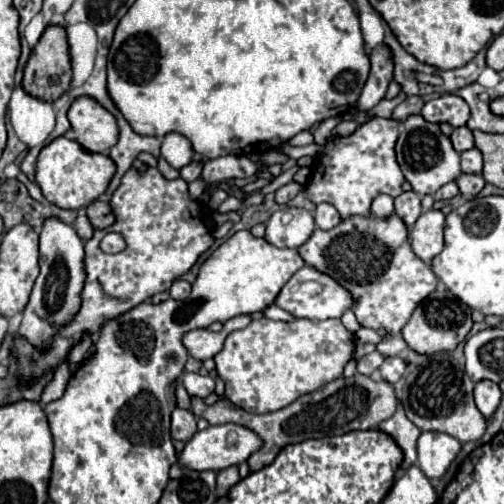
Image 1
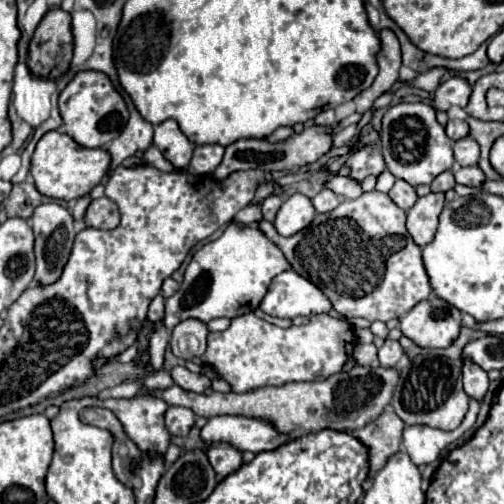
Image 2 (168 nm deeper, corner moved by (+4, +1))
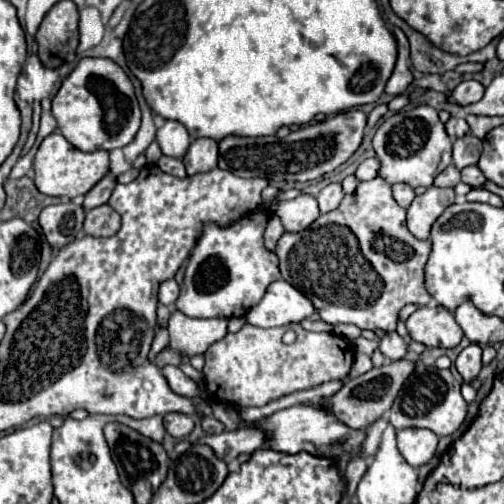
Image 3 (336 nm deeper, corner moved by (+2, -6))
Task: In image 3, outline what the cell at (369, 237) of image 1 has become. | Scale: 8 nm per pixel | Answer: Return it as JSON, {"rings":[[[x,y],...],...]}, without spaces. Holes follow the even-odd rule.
{"rings":[[[381,177],[361,181],[355,193],[345,195],[343,203],[335,211],[319,215],[305,231],[283,233],[275,253],[279,257],[281,277],[307,295],[319,317],[331,325],[353,323],[359,329],[395,331],[401,307],[407,303],[427,305],[431,301],[423,277],[431,243],[419,241],[409,233],[405,225],[405,209],[397,205],[391,195],[391,185]]]}

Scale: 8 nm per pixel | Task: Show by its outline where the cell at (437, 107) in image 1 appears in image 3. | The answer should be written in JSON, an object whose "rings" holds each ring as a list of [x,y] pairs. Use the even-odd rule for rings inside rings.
{"rings":[[[467,79],[467,81],[459,83],[459,85],[453,89],[453,93],[449,95],[449,99],[451,99],[453,103],[459,103],[459,105],[469,105],[469,103],[479,101],[479,99],[483,97],[483,93],[485,93],[485,87],[483,87],[479,81]]]}

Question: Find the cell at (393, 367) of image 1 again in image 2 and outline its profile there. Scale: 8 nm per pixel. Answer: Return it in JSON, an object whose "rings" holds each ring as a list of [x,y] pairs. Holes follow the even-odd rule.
{"rings":[[[385,340],[385,344],[379,348],[379,364],[383,368],[395,368],[401,356],[403,356],[403,348],[399,346],[399,342]]]}

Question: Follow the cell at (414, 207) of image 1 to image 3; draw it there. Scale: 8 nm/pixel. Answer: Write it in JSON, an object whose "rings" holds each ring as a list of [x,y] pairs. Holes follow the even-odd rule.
{"rings":[[[395,183],[393,185],[393,197],[401,207],[409,207],[411,201],[415,199],[415,193],[411,187],[407,187],[407,183]]]}

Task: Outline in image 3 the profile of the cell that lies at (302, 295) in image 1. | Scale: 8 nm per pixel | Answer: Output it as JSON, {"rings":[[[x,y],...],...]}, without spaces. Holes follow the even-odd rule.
{"rings":[[[277,279],[267,287],[263,299],[251,307],[251,311],[247,311],[245,319],[255,327],[269,329],[287,323],[299,323],[313,313],[315,307],[303,293],[299,293],[287,281]]]}

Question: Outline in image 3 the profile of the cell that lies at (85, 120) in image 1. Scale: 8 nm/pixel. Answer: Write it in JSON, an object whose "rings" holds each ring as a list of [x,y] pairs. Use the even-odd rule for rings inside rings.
{"rings":[[[83,57],[77,63],[51,99],[51,111],[57,119],[57,131],[79,151],[125,147],[141,125],[141,109],[129,75],[115,61],[103,57]]]}

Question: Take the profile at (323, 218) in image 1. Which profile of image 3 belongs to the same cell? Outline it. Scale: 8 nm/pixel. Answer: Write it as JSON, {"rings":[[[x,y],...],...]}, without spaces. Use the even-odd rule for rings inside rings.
{"rings":[[[329,183],[321,189],[321,193],[317,195],[317,203],[319,203],[319,209],[321,213],[329,213],[333,211],[335,207],[339,207],[341,199],[343,199],[343,189],[341,189],[341,183]]]}

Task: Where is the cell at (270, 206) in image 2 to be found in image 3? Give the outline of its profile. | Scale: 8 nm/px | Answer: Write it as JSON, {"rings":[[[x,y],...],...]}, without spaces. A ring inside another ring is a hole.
{"rings":[[[271,215],[269,225],[267,225],[267,229],[265,229],[265,249],[267,249],[267,251],[275,251],[275,245],[277,245],[277,241],[279,241],[279,237],[283,235],[283,231],[285,231],[285,229],[283,229],[279,217],[277,217],[277,215]]]}

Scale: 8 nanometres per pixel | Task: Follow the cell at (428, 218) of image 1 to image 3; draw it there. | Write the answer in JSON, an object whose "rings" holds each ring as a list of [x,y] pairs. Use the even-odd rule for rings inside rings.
{"rings":[[[427,187],[423,195],[417,195],[413,203],[407,207],[407,229],[417,239],[429,239],[431,225],[435,219],[455,201],[453,189],[441,189],[441,187]]]}

